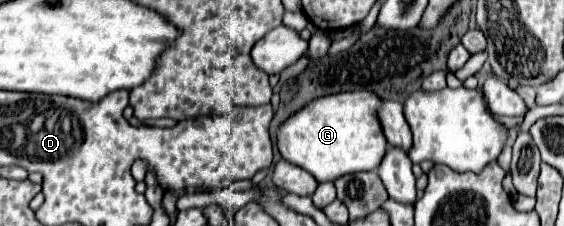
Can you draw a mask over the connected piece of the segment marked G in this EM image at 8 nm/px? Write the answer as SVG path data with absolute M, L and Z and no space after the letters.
M354 90L354 92L340 92L334 96L324 96L310 102L306 108L290 116L278 130L278 150L286 162L296 164L308 170L318 182L336 180L338 176L346 176L350 172L370 172L378 170L382 156L386 156L386 136L382 132L382 124L378 124L378 108L382 106L380 96L374 96L370 90Z

